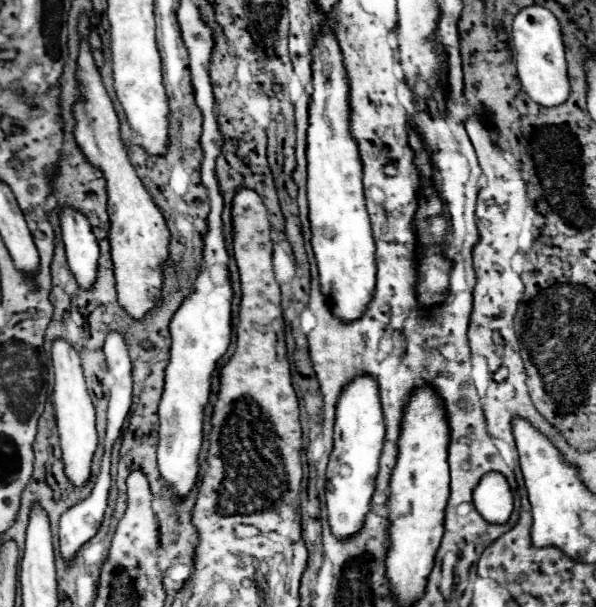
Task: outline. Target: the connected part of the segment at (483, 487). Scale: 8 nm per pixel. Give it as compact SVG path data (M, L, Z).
M488 473L474 489L474 505L490 523L506 523L512 513L512 493L500 473Z

